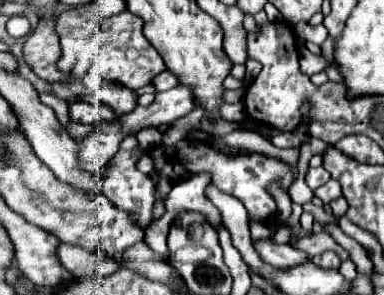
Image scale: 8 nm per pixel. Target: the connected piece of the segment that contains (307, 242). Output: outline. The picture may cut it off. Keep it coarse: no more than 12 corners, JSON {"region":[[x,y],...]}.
{"region":[[322,230],[320,234],[300,236],[292,246],[308,252],[310,258],[334,250],[342,260],[348,250]]}

